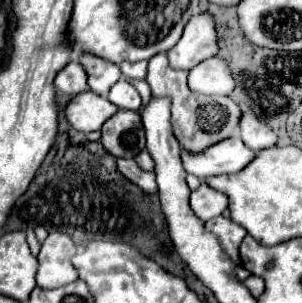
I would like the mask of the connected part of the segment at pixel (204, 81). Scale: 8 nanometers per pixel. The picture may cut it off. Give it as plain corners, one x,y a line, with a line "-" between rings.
211,57
191,69
189,89
201,95
231,95
235,89
235,79
227,61
221,57

